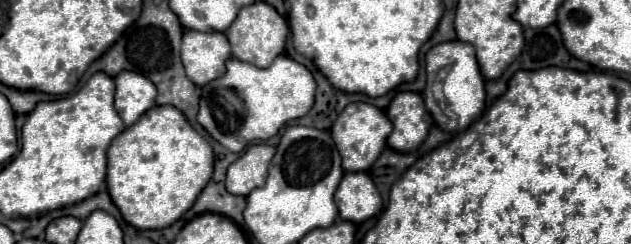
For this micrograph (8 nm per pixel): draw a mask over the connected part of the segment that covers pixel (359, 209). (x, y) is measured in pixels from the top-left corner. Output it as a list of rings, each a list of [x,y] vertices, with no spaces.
[[[345,173],[337,187],[335,201],[345,221],[361,223],[381,209],[381,195],[367,173]]]

